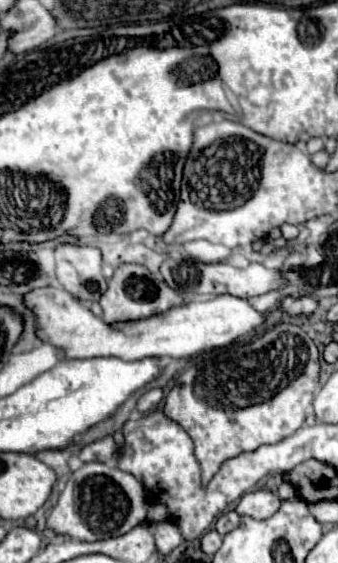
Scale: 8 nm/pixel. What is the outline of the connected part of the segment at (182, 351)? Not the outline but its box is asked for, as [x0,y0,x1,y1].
[23,287,263,361]

